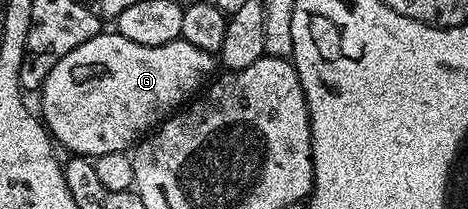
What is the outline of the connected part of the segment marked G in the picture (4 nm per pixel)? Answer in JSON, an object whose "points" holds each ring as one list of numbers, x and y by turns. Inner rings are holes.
{"points":[[102,32,79,44,74,50,60,55,52,63,54,66,50,65,46,69,45,77,39,82,39,114,54,143,58,147,66,146,70,155,92,160,111,152,125,152,173,114,182,105,180,102,184,98,192,99,210,81,213,62,215,66,214,55,184,40,148,46,135,44,135,40,127,40,116,32]]}

